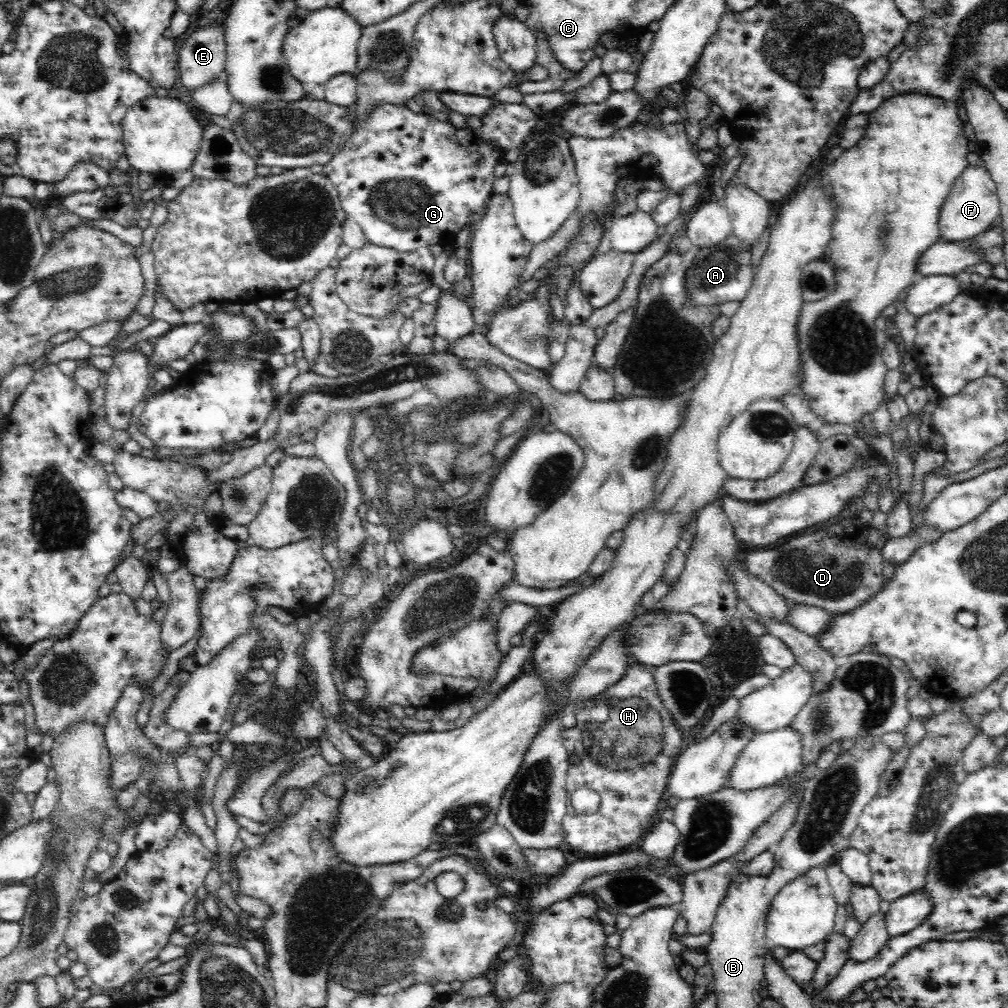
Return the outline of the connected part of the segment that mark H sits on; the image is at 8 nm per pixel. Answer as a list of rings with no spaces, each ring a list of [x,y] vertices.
[[[630,662],[626,674],[602,690],[598,696],[582,698],[576,706],[570,706],[576,718],[572,727],[561,730],[563,745],[568,760],[579,760],[580,764],[570,764],[566,776],[566,796],[569,798],[579,788],[596,790],[600,795],[600,804],[595,814],[582,815],[571,807],[567,808],[562,820],[563,836],[566,842],[577,851],[599,856],[616,855],[625,846],[638,842],[648,832],[648,824],[656,814],[670,768],[681,754],[682,732],[673,721],[672,715],[663,705],[658,694],[653,668]]]

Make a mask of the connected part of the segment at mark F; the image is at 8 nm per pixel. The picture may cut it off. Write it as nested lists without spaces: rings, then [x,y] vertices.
[[[968,164],[958,178],[958,185],[950,191],[940,211],[938,226],[942,240],[966,241],[984,233],[998,216],[999,206],[995,182],[984,165]]]

